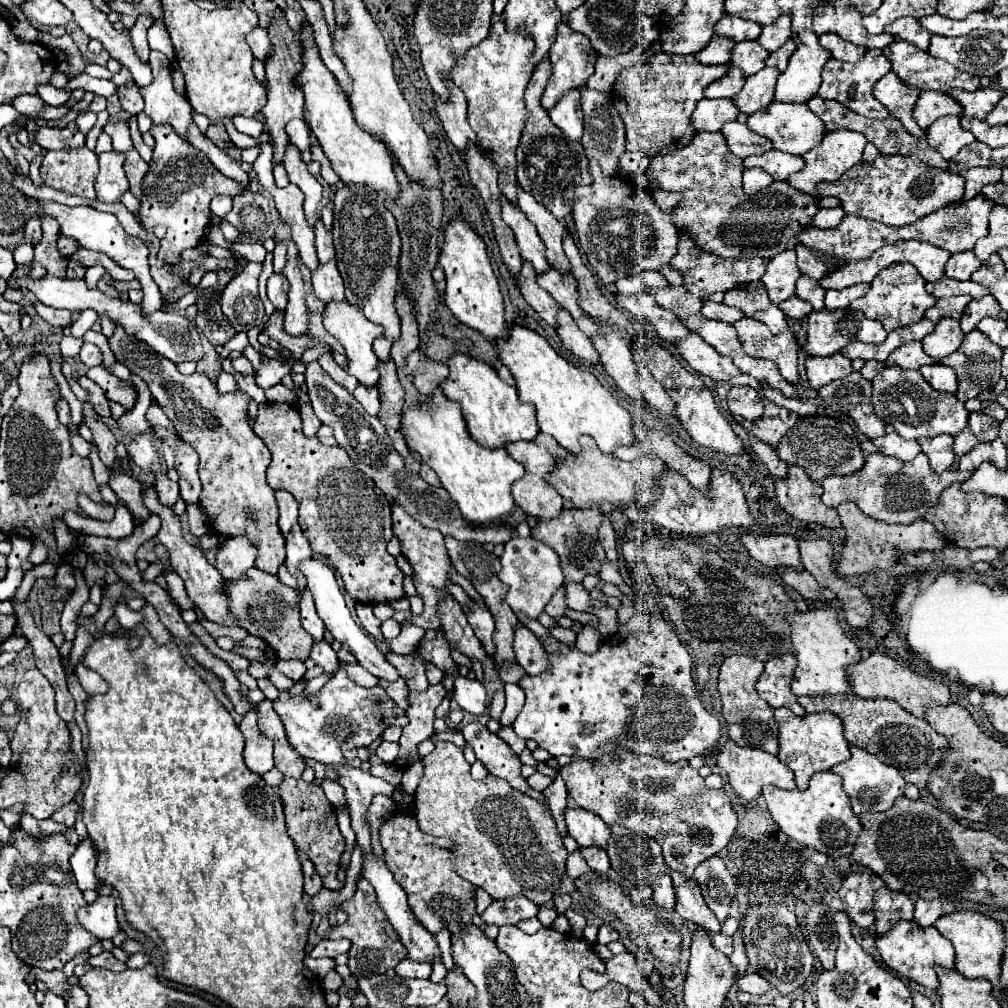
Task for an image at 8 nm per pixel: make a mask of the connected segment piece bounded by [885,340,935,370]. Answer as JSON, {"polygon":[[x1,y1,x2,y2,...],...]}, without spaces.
{"polygon":[[911,342,911,344,903,344,901,348,897,348,897,350,893,350,891,354,889,354,889,360,885,362,887,366,889,364,897,364,897,366,901,366,901,368,913,368,913,370,919,370,923,364,933,364,935,360,929,356,929,354,925,354,925,350,923,350,923,346,921,346,921,342]]}

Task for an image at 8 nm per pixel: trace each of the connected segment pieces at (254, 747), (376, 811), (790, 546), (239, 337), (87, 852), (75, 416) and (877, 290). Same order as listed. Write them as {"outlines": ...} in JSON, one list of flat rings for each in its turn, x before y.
{"outlines":[[[249,712,241,724,239,724,241,734,245,736,245,764,251,772,263,776,273,768,273,744,271,740,265,740,261,732,257,732,257,716,255,712]],[[377,794,373,798,373,804,369,806,369,812,367,812,367,820,369,820,369,828,371,828,371,844,373,844,373,852,383,858,383,848,381,848,381,842,379,842,379,828,385,820,389,820,395,812,395,804,393,804,393,798,389,796,383,796,383,794]],[[741,532,739,540,757,562,769,568,779,568,779,566,801,568,801,562,797,556,797,540,791,534,763,536,763,534]],[[246,332,237,333,227,344,222,348,219,358,228,358,232,351,243,352,248,345,248,337]],[[85,838,83,842,79,842,75,854,71,856,71,868,81,890,97,890,101,886,101,882,93,874,95,864,97,864,97,850,91,838]],[[61,360,51,362,51,366,53,366,53,376,55,376,55,380,57,380,59,388,61,388,61,394,63,394,63,398,67,400,67,404,69,404,69,408,71,408,71,420,73,420,75,426,79,426,79,424,83,422,83,404,81,404,81,402,77,400,77,396,71,392,69,384,67,384,63,372,61,372]],[[893,264,885,270,881,270,875,280,871,282,871,290,863,296,851,302,853,310,861,310,871,320,879,320,887,332,915,324,923,318,925,310,931,308,937,300,925,292,925,280,919,276,919,272,913,268,913,264]]]}

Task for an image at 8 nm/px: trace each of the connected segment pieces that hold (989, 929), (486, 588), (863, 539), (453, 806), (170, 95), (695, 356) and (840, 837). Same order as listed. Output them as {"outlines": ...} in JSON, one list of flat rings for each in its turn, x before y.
{"outlines":[[[959,910,951,914,943,914,937,918,935,928,951,940,955,948,955,970,969,978,987,978,991,984,997,984,997,976,1001,970,1001,950,1005,948,1005,936,1001,932,1001,924,977,910]],[[451,536,445,538,445,544,447,544,447,554,455,566,455,570,465,576,473,586,475,590,483,596,489,612,493,614,495,618,495,632,493,632,493,642,497,646,497,654,495,654,495,660,497,662,503,662,503,660,515,660,513,656,513,626,519,622,517,616,513,614,513,610,509,610,509,604,505,602,505,594,507,594,507,588,505,584,501,584,501,580,497,578,497,574,501,572,501,562,499,558,493,554,493,552,487,552,483,550,481,544,477,542,459,542]],[[843,502,837,508,841,524,845,528,843,550,837,560,837,574,853,576,863,574,877,568,889,568,897,562,899,556,911,550,941,550,945,546,945,538,937,532,927,520,917,518,913,524,885,524,865,516,853,502]],[[435,734,435,750,427,754,421,762,425,766,425,774,415,792,415,818,419,828,429,836,445,836,453,846,453,870,467,882,487,890,491,898,505,900,515,894,523,894,531,902,543,906,555,894,571,894,575,890,575,882,565,872,567,850,559,832,555,828,555,820,543,806,531,796,511,788,507,780,497,776,487,776,483,780,473,780,469,774,469,762,463,756,463,750,453,742,441,742]],[[151,52,149,66,153,70,153,82,141,88,145,98,145,114,155,124,171,124,179,136,185,138,185,128,191,120,191,104,185,96,177,94,171,84,171,64,165,54]],[[689,332,691,336,683,338,683,340,675,340,675,346,679,350,679,354,683,356,683,360,699,374,709,376,713,380,729,380,733,376,739,374,737,366,721,356,717,350,713,350,713,346,709,346,705,340,701,340,701,336,697,336,695,332]],[[817,772,809,780,807,790,781,790,775,786,765,786,761,790,767,810,771,818,779,824,783,832,787,832,789,838,793,838,799,844,813,846,815,850,837,858,837,856,849,856,853,850,853,844,861,832,859,818,849,808,849,796,841,788,841,776,833,772]]]}

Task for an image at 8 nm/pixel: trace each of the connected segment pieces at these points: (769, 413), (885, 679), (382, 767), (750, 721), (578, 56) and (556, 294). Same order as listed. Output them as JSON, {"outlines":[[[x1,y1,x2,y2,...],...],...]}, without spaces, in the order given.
{"outlines":[[[765,400,765,414,754,421,735,417,747,432,753,433,759,440,765,440,769,446,777,444,781,436,787,434,787,430,797,422,797,414,781,408,769,400]],[[873,652,867,658,861,658,855,664,849,664,849,668,845,668,847,676,849,676,849,684,853,694,861,696,861,698,889,698,895,700,901,708,905,708,907,712,911,712,917,718,925,716,925,706,927,702,937,702,937,704,949,704,951,702,951,694,949,688,941,682,933,682,927,676,921,676,917,672,913,672,911,668,903,666,899,660,893,660,887,654,881,652]],[[379,764,379,766,371,766,370,773,373,774,373,776,383,778,385,782,389,782,389,784,393,784,393,786,399,786,399,784,401,784,401,774,403,774,403,770,395,768,393,764]],[[733,654,723,660,719,666,719,696,721,696,721,714,727,722,729,738,741,746,761,748,765,752,777,754,777,724,773,720,773,708,759,698,755,690,755,682,763,672,763,662,753,660,751,656]],[[563,20,559,26,557,26,557,36,555,36,555,42,551,44,549,48,549,60,551,60,551,66,553,66,553,74,547,82,547,88,545,88,545,94,543,94,543,108,549,110,553,108,553,104,557,104,559,96,563,96,563,92,567,92,569,88,581,88,585,86,587,78,593,74,593,68,595,68,595,62,597,62,597,52,591,48,589,44,589,38,585,34,579,34,575,30,571,30,567,26,567,22]],[[549,266,547,272,537,274,537,284,547,290,555,302,559,302,577,322,577,326,587,334,593,336,593,332,597,332,597,326,587,318,587,314,581,310,579,302,577,302,577,284,571,276,571,272,559,272,555,268]]]}

